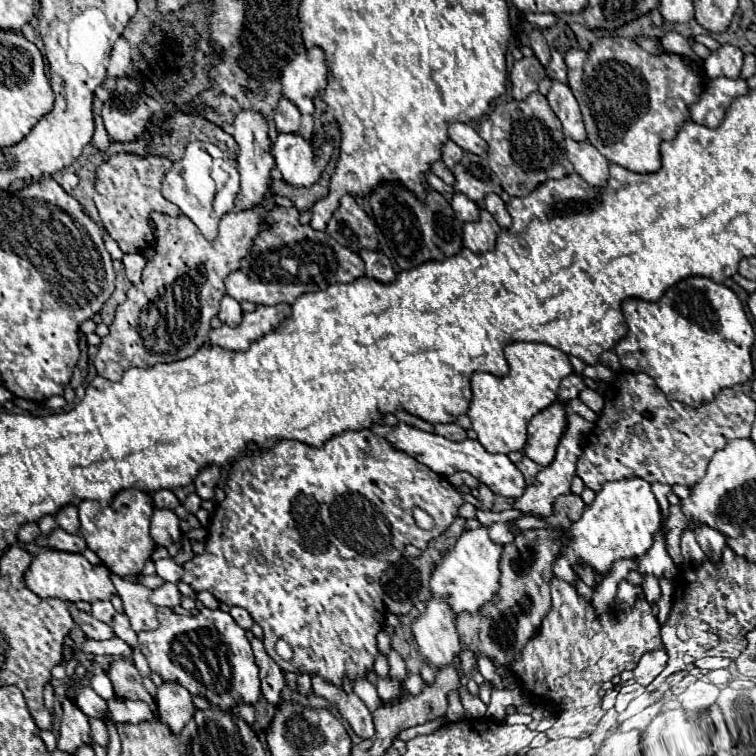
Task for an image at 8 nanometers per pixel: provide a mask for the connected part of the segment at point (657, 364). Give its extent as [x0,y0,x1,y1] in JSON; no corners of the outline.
[615,276,755,406]

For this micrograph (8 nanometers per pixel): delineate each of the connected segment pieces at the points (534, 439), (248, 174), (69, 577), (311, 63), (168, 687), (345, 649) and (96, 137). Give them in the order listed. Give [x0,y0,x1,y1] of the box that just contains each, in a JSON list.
[[525,402,567,466],[233,110,275,210],[25,548,115,602],[281,48,327,114],[157,682,195,734],[181,430,463,686],[93,100,109,152]]

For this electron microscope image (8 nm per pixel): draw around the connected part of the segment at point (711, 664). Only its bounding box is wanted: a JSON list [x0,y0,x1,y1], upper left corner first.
[695,658,731,670]

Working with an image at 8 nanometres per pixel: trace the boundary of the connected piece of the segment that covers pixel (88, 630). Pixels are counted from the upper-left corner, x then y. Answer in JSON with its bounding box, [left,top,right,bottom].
[77,612,115,640]

